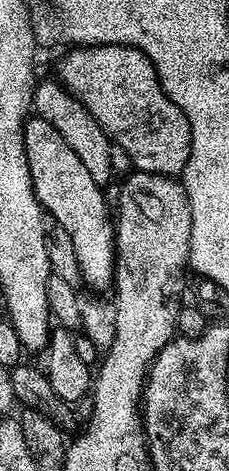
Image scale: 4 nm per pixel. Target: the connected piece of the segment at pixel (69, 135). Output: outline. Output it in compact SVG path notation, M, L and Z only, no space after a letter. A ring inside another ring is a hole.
M58 79L51 81L40 80L35 87L35 93L31 96L34 116L45 119L53 127L57 127L57 135L69 143L69 147L81 159L81 163L88 169L89 176L92 177L93 183L100 187L107 187L107 184L113 180L111 164L109 163L109 147L113 144L106 131L85 111L85 107L79 100L73 96L69 90L63 88Z

